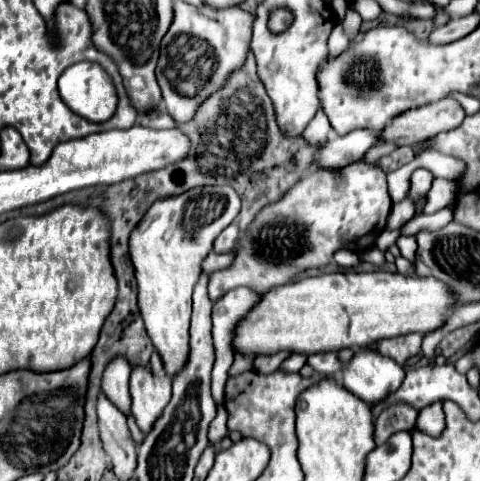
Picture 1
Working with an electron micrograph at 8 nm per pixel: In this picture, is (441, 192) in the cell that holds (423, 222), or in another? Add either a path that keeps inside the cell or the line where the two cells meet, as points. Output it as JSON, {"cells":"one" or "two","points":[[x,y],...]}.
{"cells":"two","points":[[423,213],[433,214],[437,211],[440,211],[441,209],[444,209],[445,206],[448,206]]}

